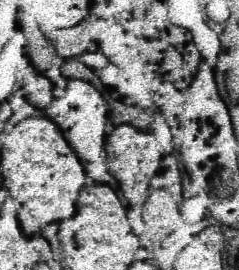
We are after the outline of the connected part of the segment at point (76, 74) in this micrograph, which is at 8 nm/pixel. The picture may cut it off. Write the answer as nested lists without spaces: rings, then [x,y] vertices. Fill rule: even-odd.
[[[66,60],[62,66],[64,78],[80,78],[80,80],[94,80],[94,70],[84,66],[80,60]]]

